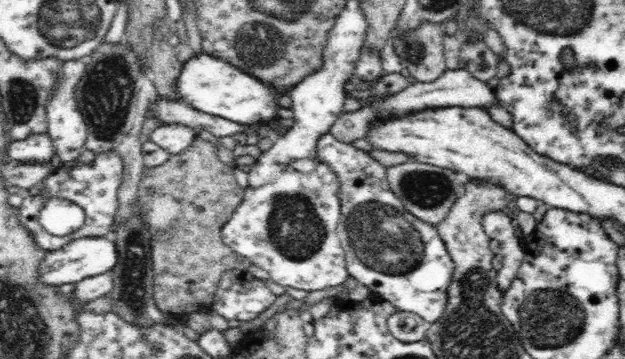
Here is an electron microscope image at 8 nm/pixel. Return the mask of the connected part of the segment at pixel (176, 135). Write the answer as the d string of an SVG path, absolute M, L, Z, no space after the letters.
M166 124L155 128L149 136L150 141L168 153L177 154L192 145L197 133L196 130L182 124Z

